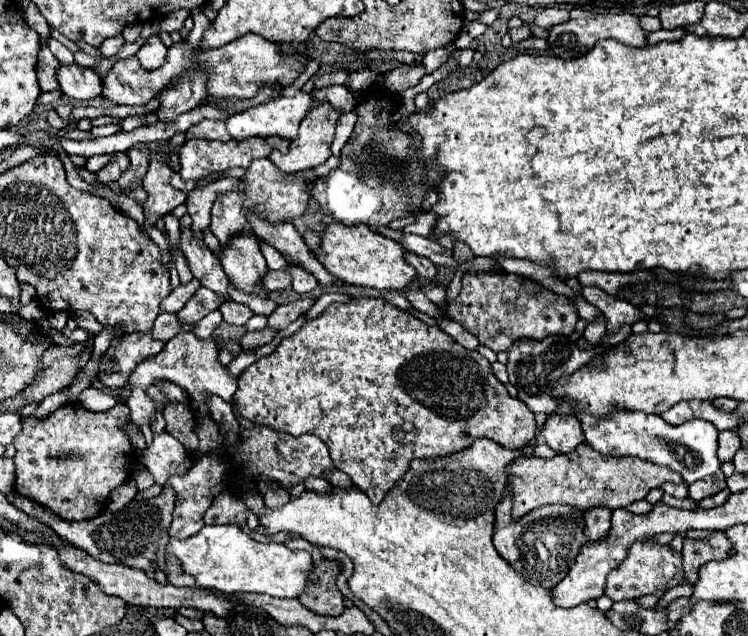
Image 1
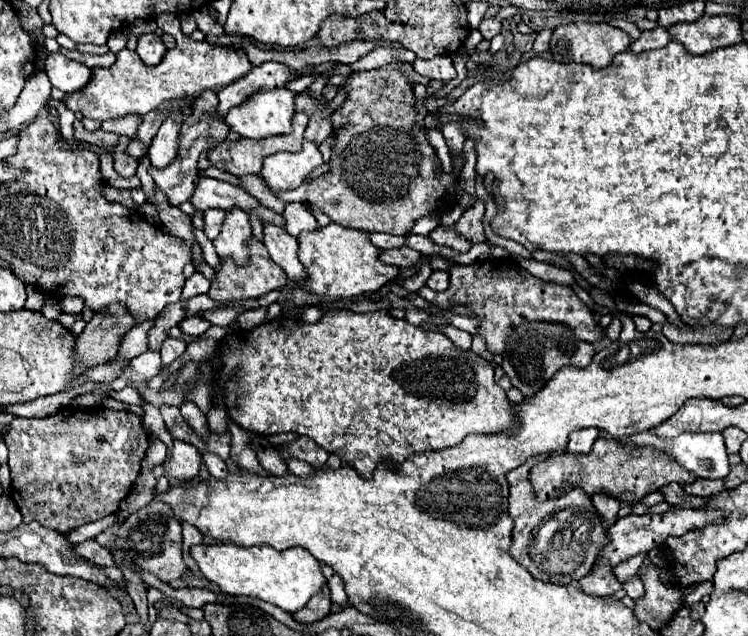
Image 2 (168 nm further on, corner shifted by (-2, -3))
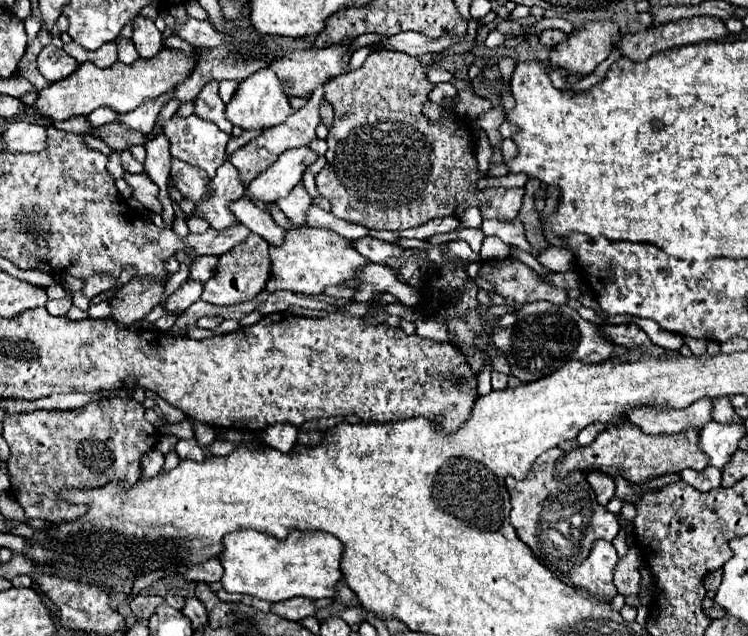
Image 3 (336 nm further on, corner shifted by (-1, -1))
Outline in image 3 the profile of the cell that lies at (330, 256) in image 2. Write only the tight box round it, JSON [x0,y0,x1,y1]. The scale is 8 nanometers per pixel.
[266,227,366,295]

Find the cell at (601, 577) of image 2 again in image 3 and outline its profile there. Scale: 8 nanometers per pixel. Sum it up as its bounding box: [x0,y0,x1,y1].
[570,539,618,601]

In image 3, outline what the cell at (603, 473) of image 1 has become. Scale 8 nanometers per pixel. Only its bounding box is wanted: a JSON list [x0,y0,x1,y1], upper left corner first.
[556,421,708,483]

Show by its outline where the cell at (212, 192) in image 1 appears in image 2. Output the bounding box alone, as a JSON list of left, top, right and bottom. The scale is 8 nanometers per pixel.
[271,63,463,235]

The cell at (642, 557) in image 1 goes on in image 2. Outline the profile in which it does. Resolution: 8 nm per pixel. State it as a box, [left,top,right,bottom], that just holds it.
[621,573,645,599]

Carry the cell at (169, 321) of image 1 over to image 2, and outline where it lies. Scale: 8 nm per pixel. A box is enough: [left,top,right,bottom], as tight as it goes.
[179,317,211,337]

